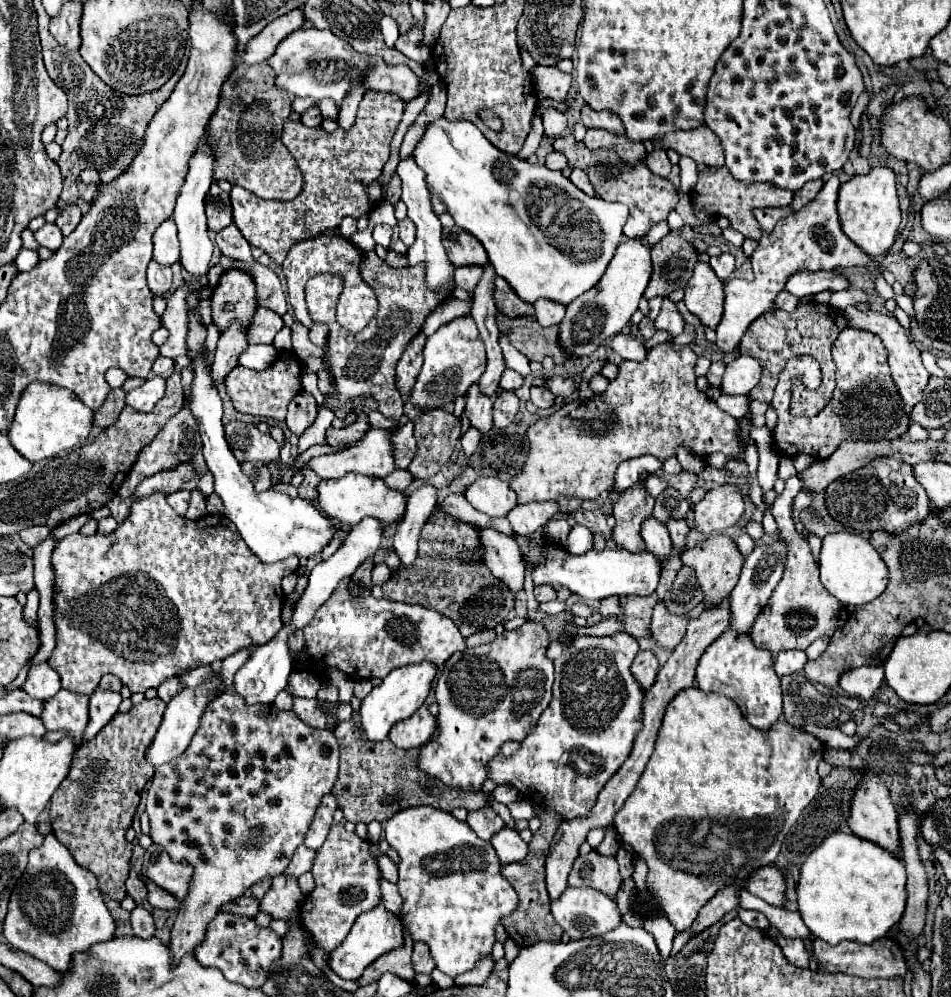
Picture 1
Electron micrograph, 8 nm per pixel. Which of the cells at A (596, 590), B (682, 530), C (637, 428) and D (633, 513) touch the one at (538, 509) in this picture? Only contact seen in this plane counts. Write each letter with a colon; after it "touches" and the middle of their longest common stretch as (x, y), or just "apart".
A: touches (520, 533)
B: apart
C: touches (535, 500)
D: apart

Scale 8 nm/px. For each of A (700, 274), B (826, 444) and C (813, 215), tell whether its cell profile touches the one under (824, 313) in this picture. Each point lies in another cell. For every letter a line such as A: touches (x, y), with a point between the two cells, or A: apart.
A: apart
B: touches (803, 383)
C: touches (752, 321)

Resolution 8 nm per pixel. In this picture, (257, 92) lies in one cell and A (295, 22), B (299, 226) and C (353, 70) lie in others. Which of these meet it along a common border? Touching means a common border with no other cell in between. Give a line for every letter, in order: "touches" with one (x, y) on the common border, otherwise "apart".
A: touches (252, 63)
B: touches (294, 162)
C: touches (275, 82)

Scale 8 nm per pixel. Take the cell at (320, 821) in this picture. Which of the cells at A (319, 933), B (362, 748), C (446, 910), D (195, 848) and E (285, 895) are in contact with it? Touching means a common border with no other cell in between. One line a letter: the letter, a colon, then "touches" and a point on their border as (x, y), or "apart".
A: touches (325, 838)
B: touches (334, 798)
C: apart
D: touches (313, 816)
E: apart

